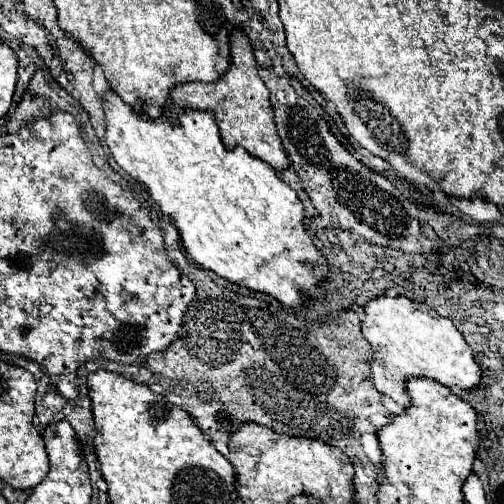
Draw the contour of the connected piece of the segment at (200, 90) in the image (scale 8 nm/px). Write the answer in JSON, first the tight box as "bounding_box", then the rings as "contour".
{"bounding_box":[171,31,289,171],"contour":[[[231,31],[231,69],[215,83],[185,83],[175,85],[171,91],[171,117],[177,121],[181,111],[199,109],[213,111],[217,117],[217,125],[221,139],[227,149],[243,147],[247,153],[255,155],[261,161],[267,161],[273,169],[285,171],[289,167],[289,159],[277,135],[275,119],[271,113],[269,89],[261,81],[255,69],[255,55],[251,51],[249,39],[243,31]]]}

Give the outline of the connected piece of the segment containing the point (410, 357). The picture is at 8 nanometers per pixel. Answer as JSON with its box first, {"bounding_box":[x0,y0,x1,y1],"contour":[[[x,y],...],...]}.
{"bounding_box":[361,295,481,409],"contour":[[[385,295],[371,299],[365,305],[361,329],[375,351],[371,361],[373,385],[405,409],[409,405],[407,381],[411,377],[435,379],[459,393],[479,387],[481,367],[475,361],[471,347],[447,317],[441,317],[425,303],[417,303],[407,297],[391,299]]]}

